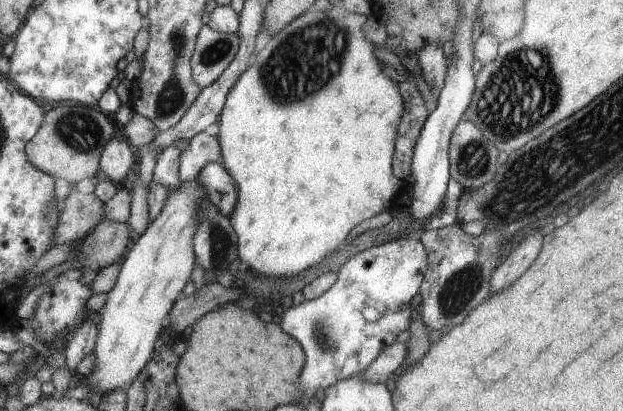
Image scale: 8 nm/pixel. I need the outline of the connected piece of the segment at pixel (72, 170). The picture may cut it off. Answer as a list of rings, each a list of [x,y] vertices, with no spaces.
[[[63,101],[50,105],[44,111],[42,125],[26,142],[26,157],[54,179],[61,178],[67,184],[79,184],[84,179],[101,179],[99,157],[102,156],[103,146],[115,134],[120,134],[121,126],[115,122],[112,113],[105,112],[99,106],[83,106],[79,102]]]

